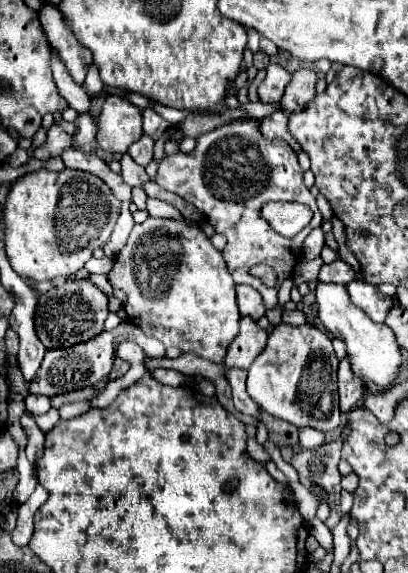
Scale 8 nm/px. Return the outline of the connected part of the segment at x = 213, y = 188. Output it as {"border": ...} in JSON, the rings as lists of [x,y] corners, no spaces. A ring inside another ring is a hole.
{"border":[[[241,118],[201,134],[191,152],[179,152],[163,158],[155,182],[195,204],[199,212],[205,214],[205,218],[215,226],[215,232],[227,236],[223,256],[235,284],[253,286],[263,296],[265,308],[275,308],[277,290],[281,282],[293,274],[305,236],[285,238],[277,234],[269,222],[261,218],[261,204],[271,200],[305,204],[313,210],[313,218],[305,230],[311,232],[315,226],[321,226],[321,212],[315,204],[315,196],[303,184],[303,170],[293,148],[287,142],[263,138],[259,132],[259,120]],[[255,264],[269,264],[277,272],[277,284],[273,288],[267,288],[261,280],[249,276],[249,270]]]}

